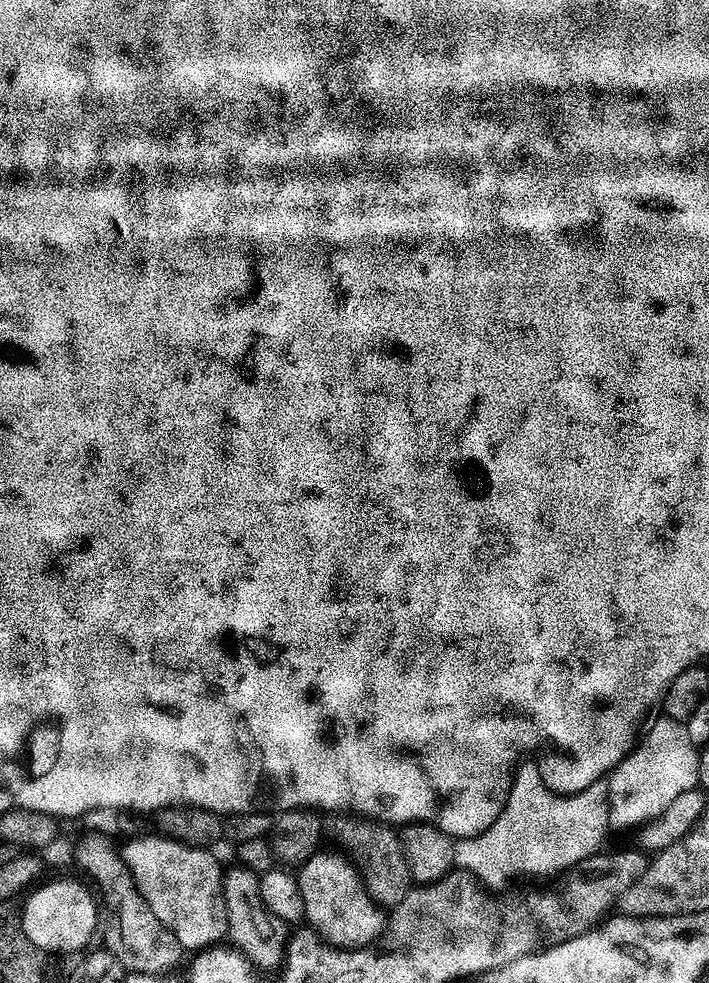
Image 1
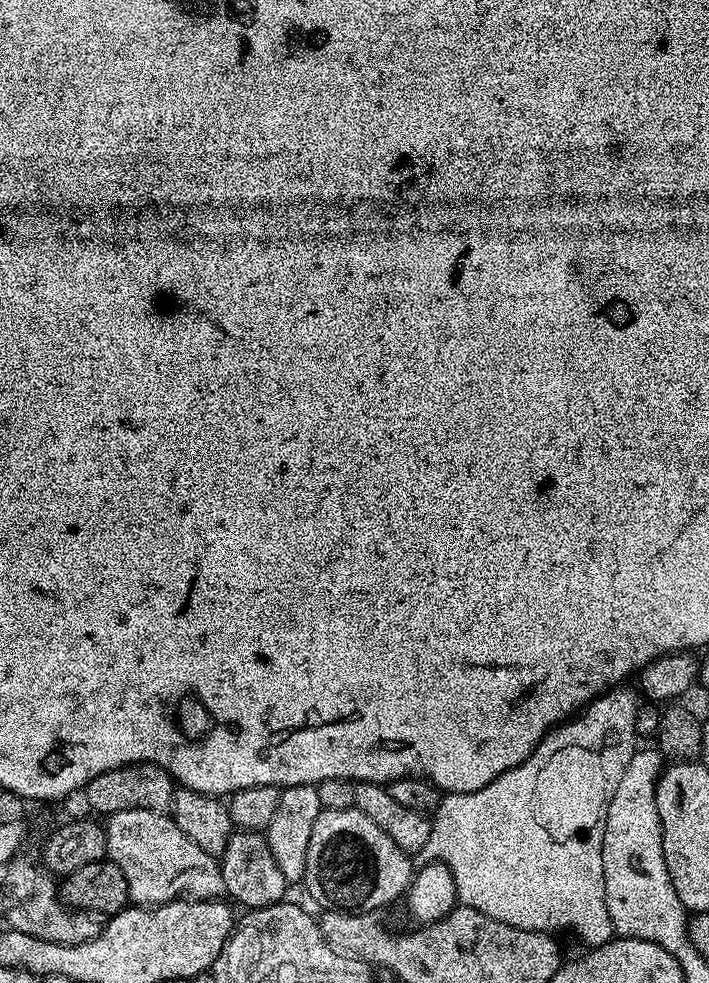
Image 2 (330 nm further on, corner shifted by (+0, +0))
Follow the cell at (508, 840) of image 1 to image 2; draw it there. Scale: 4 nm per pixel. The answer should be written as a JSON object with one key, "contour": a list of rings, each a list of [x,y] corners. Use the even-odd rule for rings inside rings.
{"contour":[[[617,686],[605,692],[603,696],[596,697],[579,714],[562,724],[557,724],[552,731],[547,732],[540,739],[539,746],[526,758],[526,762],[522,762],[514,770],[494,778],[494,782],[490,782],[490,786],[473,792],[449,792],[441,795],[440,805],[436,807],[435,813],[431,817],[430,839],[426,842],[426,846],[422,846],[418,856],[424,864],[437,863],[445,864],[448,867],[454,878],[457,901],[463,907],[478,910],[482,914],[486,914],[486,918],[494,918],[494,922],[506,922],[506,926],[514,926],[518,930],[552,934],[557,931],[555,928],[569,928],[570,931],[577,932],[588,943],[589,949],[608,944],[614,939],[610,910],[606,906],[606,886],[602,870],[602,838],[606,826],[606,814],[610,810],[610,798],[614,798],[614,790],[618,790],[618,781],[622,779],[626,765],[638,751],[634,718],[638,714],[642,700],[635,691],[633,692],[628,689],[628,686]]]}

